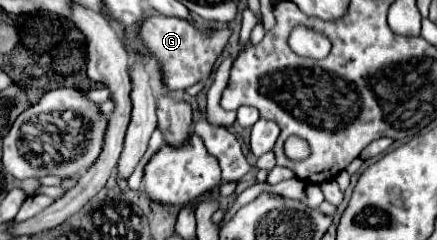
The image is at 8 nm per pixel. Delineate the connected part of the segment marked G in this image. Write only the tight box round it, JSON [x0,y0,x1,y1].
[139,16,231,90]

